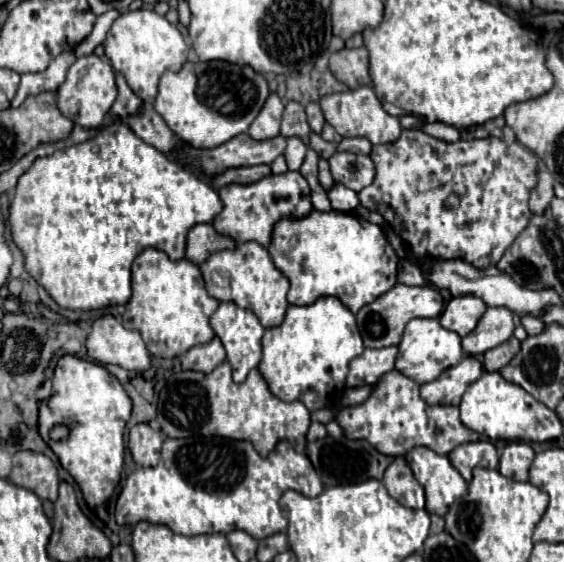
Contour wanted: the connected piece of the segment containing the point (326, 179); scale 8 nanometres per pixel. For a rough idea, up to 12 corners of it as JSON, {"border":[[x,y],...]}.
{"border":[[320,159],[320,183],[328,189],[334,185],[334,179],[328,169],[328,161]]}

